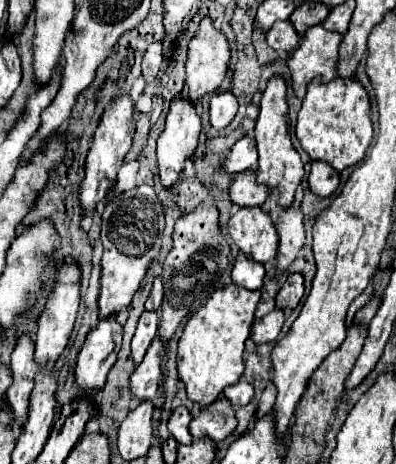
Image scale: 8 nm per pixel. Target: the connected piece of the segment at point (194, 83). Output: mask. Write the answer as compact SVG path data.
M204 18L200 24L200 30L188 44L188 60L186 60L186 94L192 104L198 104L206 94L212 94L222 84L230 60L230 46L226 36L214 28L210 18Z

